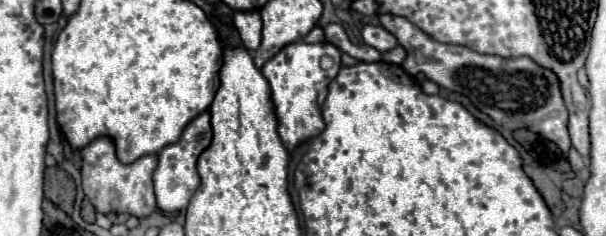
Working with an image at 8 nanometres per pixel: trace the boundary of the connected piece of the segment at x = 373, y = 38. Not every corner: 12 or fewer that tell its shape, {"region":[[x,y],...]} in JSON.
{"region":[[364,26],[362,38],[378,52],[398,46],[382,26]]}

